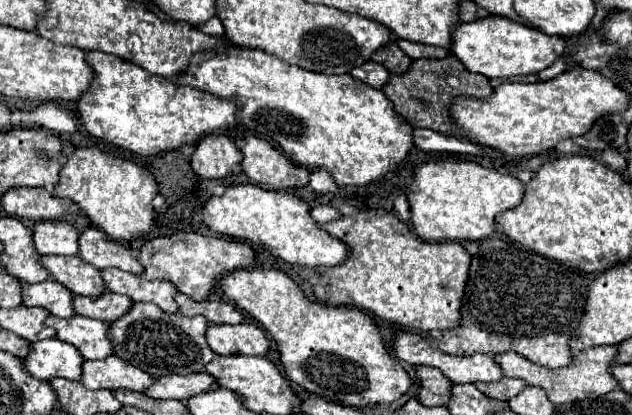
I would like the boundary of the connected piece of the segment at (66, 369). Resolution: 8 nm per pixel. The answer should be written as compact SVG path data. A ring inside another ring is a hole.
M58 338L38 340L28 344L28 356L22 360L28 374L38 380L52 380L54 376L66 380L80 380L84 358L72 344Z

